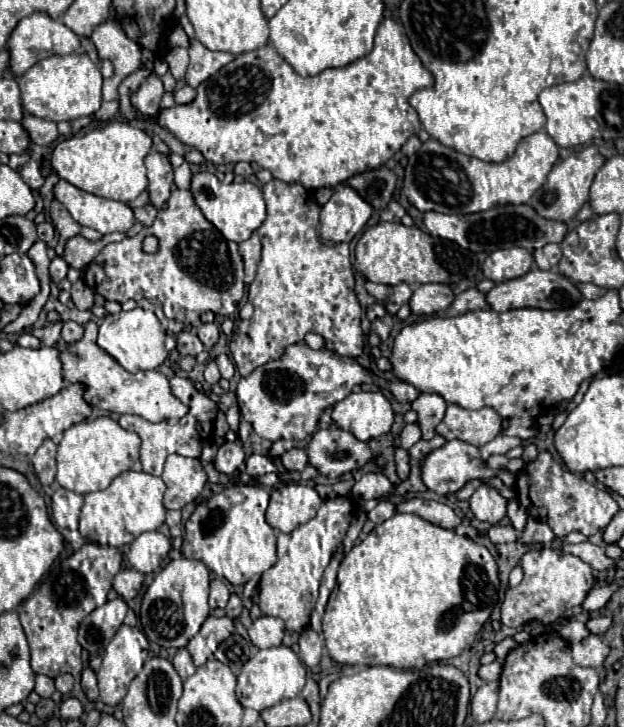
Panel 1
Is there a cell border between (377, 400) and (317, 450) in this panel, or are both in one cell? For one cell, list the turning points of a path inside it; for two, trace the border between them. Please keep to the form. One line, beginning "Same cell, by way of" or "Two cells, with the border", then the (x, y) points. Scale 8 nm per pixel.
Two cells, with the border (333, 425), (339, 427), (342, 431), (354, 434), (354, 437), (357, 437), (359, 440), (361, 440), (361, 442), (367, 443)

